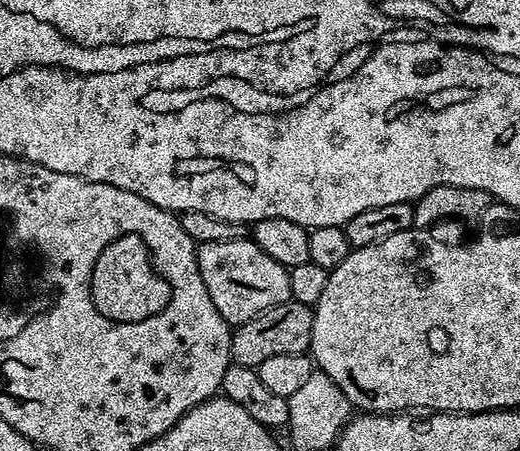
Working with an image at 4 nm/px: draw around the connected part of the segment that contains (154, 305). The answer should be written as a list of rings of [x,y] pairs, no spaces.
[[[136,234],[118,237],[101,250],[94,264],[90,292],[97,310],[119,323],[139,323],[152,318],[163,311],[171,299],[168,282],[156,272],[148,246]]]

